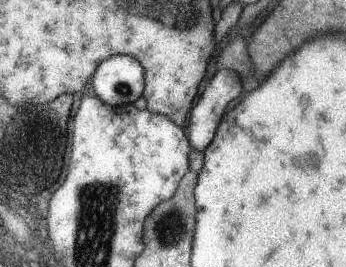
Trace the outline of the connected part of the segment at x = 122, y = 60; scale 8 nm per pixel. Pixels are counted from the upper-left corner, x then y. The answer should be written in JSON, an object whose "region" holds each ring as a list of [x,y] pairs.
{"region":[[[126,54],[103,59],[92,78],[95,96],[112,107],[132,104],[146,86],[143,64]]]}

